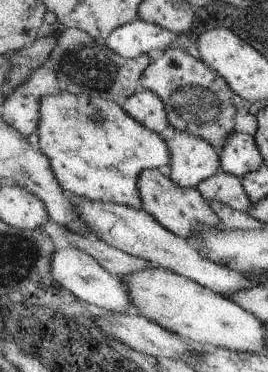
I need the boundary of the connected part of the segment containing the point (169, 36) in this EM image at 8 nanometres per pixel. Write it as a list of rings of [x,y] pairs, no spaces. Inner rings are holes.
[[[140,19],[116,29],[107,43],[122,57],[135,58],[152,50],[166,51],[178,36],[174,31]]]

